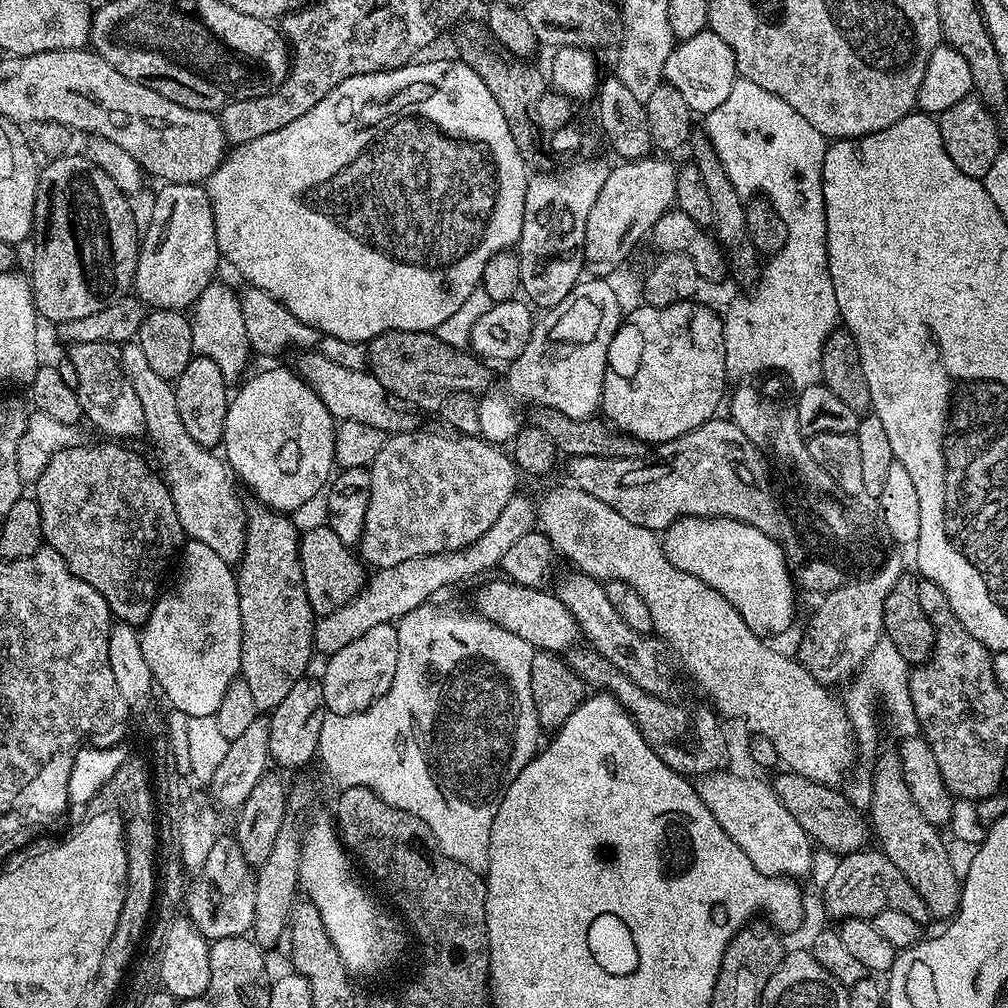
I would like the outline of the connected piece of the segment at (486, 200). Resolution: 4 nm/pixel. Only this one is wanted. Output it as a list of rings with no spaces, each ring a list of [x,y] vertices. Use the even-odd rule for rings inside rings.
[[[459,58],[452,60],[428,60],[425,64],[413,62],[404,64],[400,68],[395,68],[389,72],[371,72],[362,74],[354,78],[345,78],[336,89],[330,90],[320,102],[314,104],[313,108],[306,111],[302,117],[296,118],[288,126],[282,126],[282,130],[274,130],[270,134],[262,134],[258,138],[247,142],[240,142],[235,145],[236,148],[227,153],[224,161],[217,166],[211,174],[208,175],[206,187],[210,206],[214,210],[214,230],[218,238],[221,257],[228,260],[248,279],[247,283],[254,288],[261,288],[266,294],[270,294],[278,302],[282,302],[302,322],[314,326],[323,335],[333,336],[334,338],[346,338],[350,342],[363,344],[373,340],[378,334],[389,332],[390,330],[406,330],[407,332],[435,332],[436,328],[446,321],[450,314],[457,311],[458,306],[465,302],[475,287],[481,285],[480,279],[486,270],[486,262],[494,254],[511,249],[517,243],[522,234],[522,214],[524,213],[524,203],[526,202],[526,186],[530,179],[530,169],[525,164],[522,154],[518,154],[518,146],[514,146],[514,137],[510,134],[510,126],[506,126],[506,118],[502,118],[502,110],[498,110],[498,102],[494,102],[494,94],[486,90],[486,82],[470,70]]]

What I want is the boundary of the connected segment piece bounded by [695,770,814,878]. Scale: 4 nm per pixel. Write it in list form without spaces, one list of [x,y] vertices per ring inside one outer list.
[[[715,770],[706,772],[695,781],[696,792],[706,802],[706,810],[718,818],[718,826],[726,830],[726,834],[740,847],[742,854],[750,858],[750,862],[762,874],[767,876],[787,876],[789,878],[801,878],[812,868],[813,841],[806,834],[804,825],[794,818],[791,807],[782,803],[776,796],[771,783],[763,784],[760,780],[751,780],[748,776],[739,776],[729,770]]]

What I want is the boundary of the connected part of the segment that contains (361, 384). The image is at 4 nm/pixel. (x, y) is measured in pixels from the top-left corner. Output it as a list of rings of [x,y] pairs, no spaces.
[[[304,350],[299,353],[299,356],[300,361],[294,364],[295,369],[315,389],[318,396],[322,398],[322,402],[326,406],[326,410],[330,410],[333,420],[337,422],[341,420],[366,422],[366,426],[374,426],[374,430],[382,430],[385,434],[415,432],[421,427],[421,413],[393,399],[382,386],[382,382],[378,382],[378,378],[372,376],[371,371],[346,370],[346,366],[338,366],[336,363],[330,362],[330,358],[323,356],[319,350]]]

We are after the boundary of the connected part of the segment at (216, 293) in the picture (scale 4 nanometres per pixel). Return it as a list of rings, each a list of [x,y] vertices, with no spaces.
[[[220,283],[208,284],[190,309],[192,350],[195,355],[205,356],[218,362],[218,370],[222,370],[222,378],[232,386],[245,375],[244,367],[248,364],[250,349],[246,338],[246,321],[242,318],[242,306],[237,289],[227,288]]]

